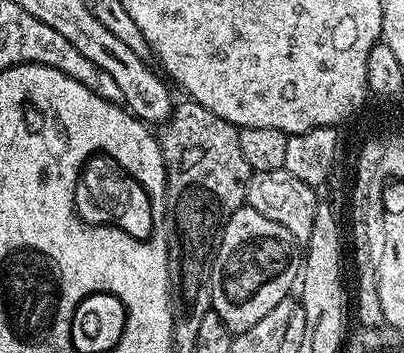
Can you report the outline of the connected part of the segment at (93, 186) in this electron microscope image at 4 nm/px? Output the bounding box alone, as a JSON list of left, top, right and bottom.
[74,153,154,241]

